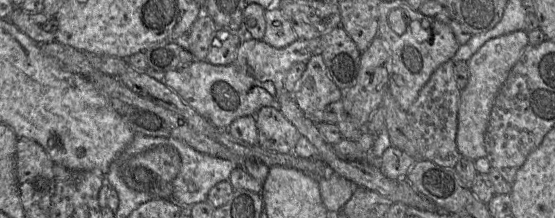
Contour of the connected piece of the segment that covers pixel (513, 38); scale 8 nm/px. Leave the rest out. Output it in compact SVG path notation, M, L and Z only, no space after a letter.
M514 31L488 40L468 60L470 75L466 87L461 91L458 109L457 147L462 157L477 160L486 156L485 133L494 102L528 44L527 31Z

